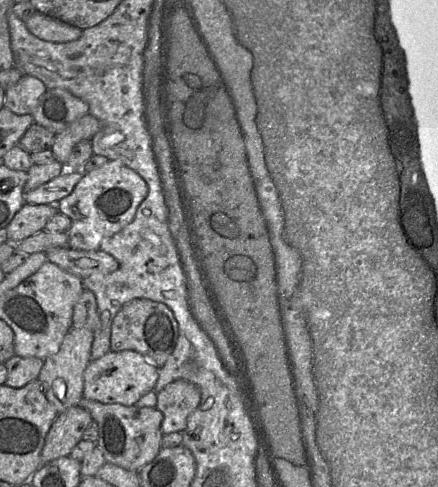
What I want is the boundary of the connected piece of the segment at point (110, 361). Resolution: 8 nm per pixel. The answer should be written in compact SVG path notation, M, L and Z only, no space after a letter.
M132 350L110 351L86 367L83 374L84 398L103 404L135 406L141 397L154 390L158 376L159 368L142 354Z

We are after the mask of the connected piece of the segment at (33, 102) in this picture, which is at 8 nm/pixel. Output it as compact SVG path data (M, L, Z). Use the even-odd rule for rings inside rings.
M22 74L14 85L5 90L4 107L17 115L32 115L46 89L37 78Z

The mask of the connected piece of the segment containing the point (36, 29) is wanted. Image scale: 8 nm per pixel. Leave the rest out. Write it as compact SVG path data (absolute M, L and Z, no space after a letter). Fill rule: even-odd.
M40 12L33 13L25 22L27 29L37 38L54 43L77 40L82 30Z

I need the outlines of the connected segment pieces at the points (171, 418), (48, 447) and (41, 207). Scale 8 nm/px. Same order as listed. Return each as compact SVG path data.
M183 380L172 382L158 392L156 409L163 415L162 435L182 433L188 416L198 407L200 399L198 388Z
M73 406L58 414L45 438L40 465L70 456L92 421L91 414L81 406Z
M24 203L7 226L7 242L21 242L44 230L47 221L58 212L57 205Z

